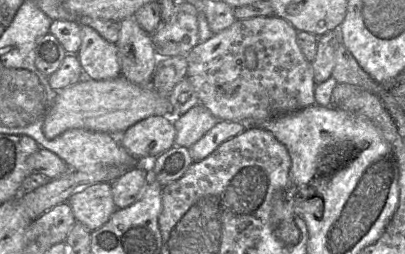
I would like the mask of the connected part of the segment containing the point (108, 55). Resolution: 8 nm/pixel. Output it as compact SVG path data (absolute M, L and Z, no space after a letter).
M81 25L81 30L82 40L76 55L85 76L93 80L109 80L120 76L116 44L105 40L89 26Z

